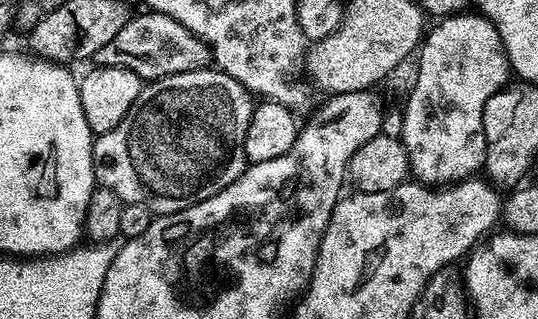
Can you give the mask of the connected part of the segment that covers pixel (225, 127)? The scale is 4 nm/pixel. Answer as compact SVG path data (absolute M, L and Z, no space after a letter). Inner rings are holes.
M215 66L173 76L163 76L161 80L145 83L141 87L134 106L130 106L126 118L122 118L122 122L118 122L114 130L101 132L92 141L92 173L96 175L96 183L101 189L111 191L124 204L145 204L154 214L177 212L183 208L189 208L191 204L217 196L244 173L246 126L250 126L253 107L254 100L248 89L243 88L237 80L230 78L230 74L220 71ZM126 119L140 120L140 158L146 156L144 152L146 148L148 148L148 156L152 156L148 160L150 162L148 166L152 168L142 168L144 170L142 176L146 178L146 184L150 184L150 188L152 190L156 188L158 192L144 192L144 182L140 184L134 172L128 172L128 176L134 176L128 188L116 180L114 158L116 158L116 152L120 150L120 144L122 146L126 144L126 134L130 128L130 122L126 122ZM178 180L184 182L184 188L180 192L174 192L178 190Z

